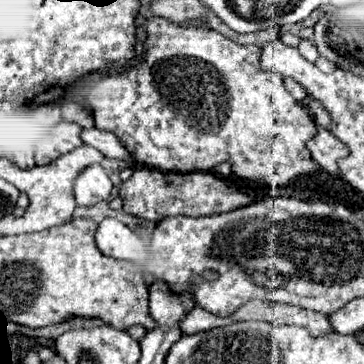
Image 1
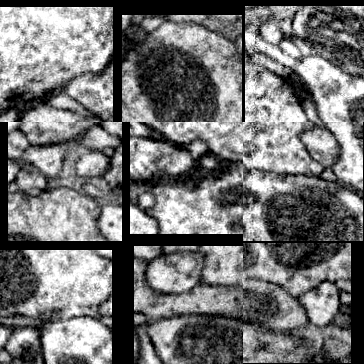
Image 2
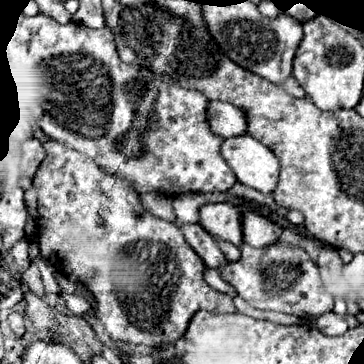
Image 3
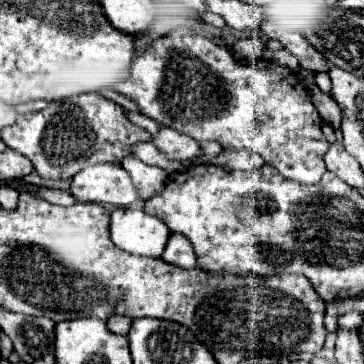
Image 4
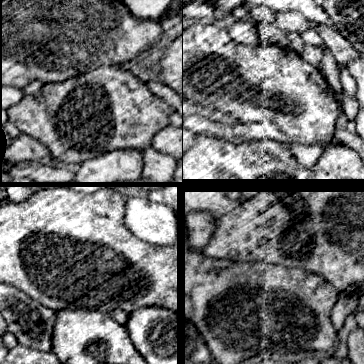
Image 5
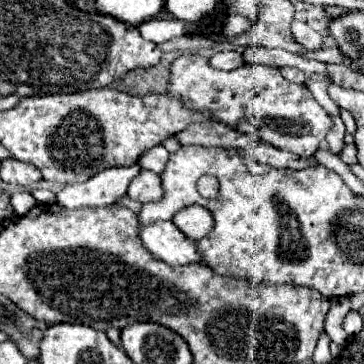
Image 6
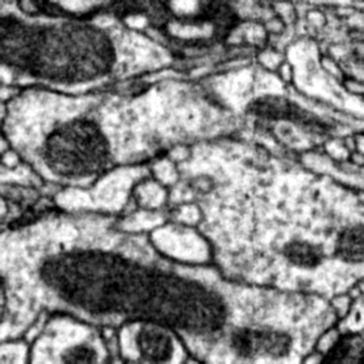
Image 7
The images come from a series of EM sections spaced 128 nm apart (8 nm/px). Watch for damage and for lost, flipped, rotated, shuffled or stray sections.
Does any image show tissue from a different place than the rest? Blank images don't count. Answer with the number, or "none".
none

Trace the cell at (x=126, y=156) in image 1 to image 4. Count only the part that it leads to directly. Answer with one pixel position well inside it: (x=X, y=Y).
(x=176, y=146)

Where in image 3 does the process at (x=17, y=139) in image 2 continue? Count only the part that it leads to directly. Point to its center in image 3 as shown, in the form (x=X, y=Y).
(x=329, y=263)

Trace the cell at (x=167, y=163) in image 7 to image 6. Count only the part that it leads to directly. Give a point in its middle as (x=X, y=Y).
(x=155, y=160)

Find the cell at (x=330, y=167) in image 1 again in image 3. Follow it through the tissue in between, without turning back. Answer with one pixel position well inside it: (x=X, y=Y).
(x=32, y=152)

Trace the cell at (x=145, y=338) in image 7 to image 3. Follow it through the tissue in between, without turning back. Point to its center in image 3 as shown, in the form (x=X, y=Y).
(x=266, y=47)

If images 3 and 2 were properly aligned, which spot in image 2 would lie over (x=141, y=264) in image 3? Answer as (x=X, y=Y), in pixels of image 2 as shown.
(x=194, y=111)

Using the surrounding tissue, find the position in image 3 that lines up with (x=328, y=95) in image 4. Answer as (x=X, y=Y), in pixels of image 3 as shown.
(x=17, y=214)

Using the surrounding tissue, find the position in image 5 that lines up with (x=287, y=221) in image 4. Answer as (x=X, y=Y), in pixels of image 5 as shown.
(x=299, y=214)

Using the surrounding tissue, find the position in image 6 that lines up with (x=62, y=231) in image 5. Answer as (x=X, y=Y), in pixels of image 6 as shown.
(x=58, y=245)

